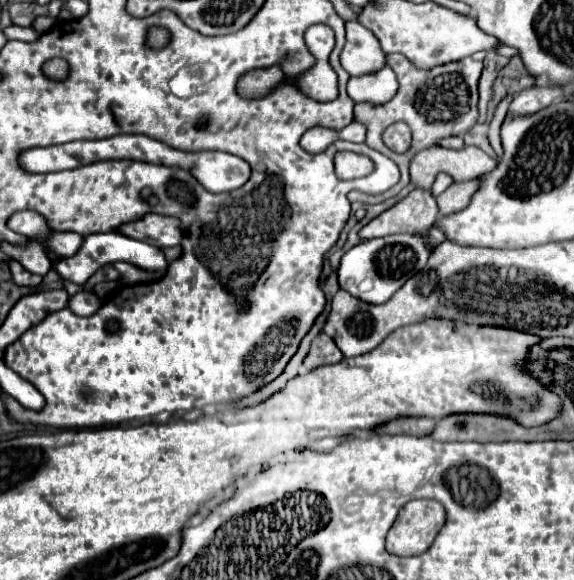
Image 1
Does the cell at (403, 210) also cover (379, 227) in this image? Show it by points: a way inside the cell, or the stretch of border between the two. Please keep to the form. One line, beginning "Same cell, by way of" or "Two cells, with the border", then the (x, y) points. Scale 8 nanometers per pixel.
Same cell, by way of (390, 221)

